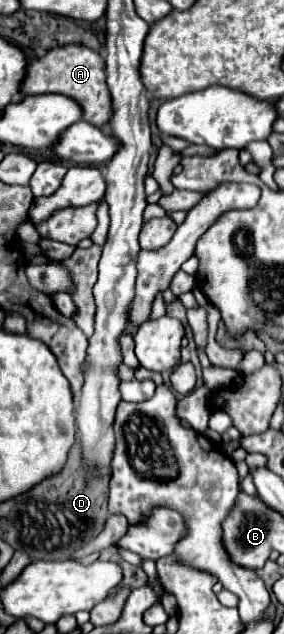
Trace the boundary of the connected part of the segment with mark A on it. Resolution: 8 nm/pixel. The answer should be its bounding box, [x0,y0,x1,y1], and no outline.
[23,45,113,129]

